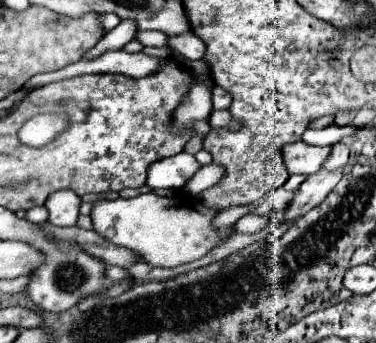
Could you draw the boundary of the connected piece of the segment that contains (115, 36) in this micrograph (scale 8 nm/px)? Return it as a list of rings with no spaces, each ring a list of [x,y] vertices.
[[[124,19],[120,21],[118,27],[114,27],[112,31],[108,31],[90,51],[84,53],[82,59],[86,61],[92,61],[92,59],[98,59],[100,55],[108,53],[108,51],[114,51],[114,49],[124,49],[126,43],[130,43],[138,33],[138,27],[136,27],[136,21],[134,19]]]

